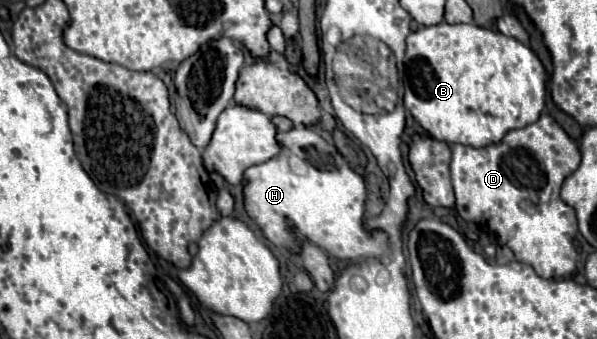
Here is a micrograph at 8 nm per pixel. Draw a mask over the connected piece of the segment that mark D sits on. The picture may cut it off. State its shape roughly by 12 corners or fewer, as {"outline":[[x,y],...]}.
{"outline":[[549,113],[453,145],[455,209],[545,279],[577,271],[557,185],[577,144]]}

